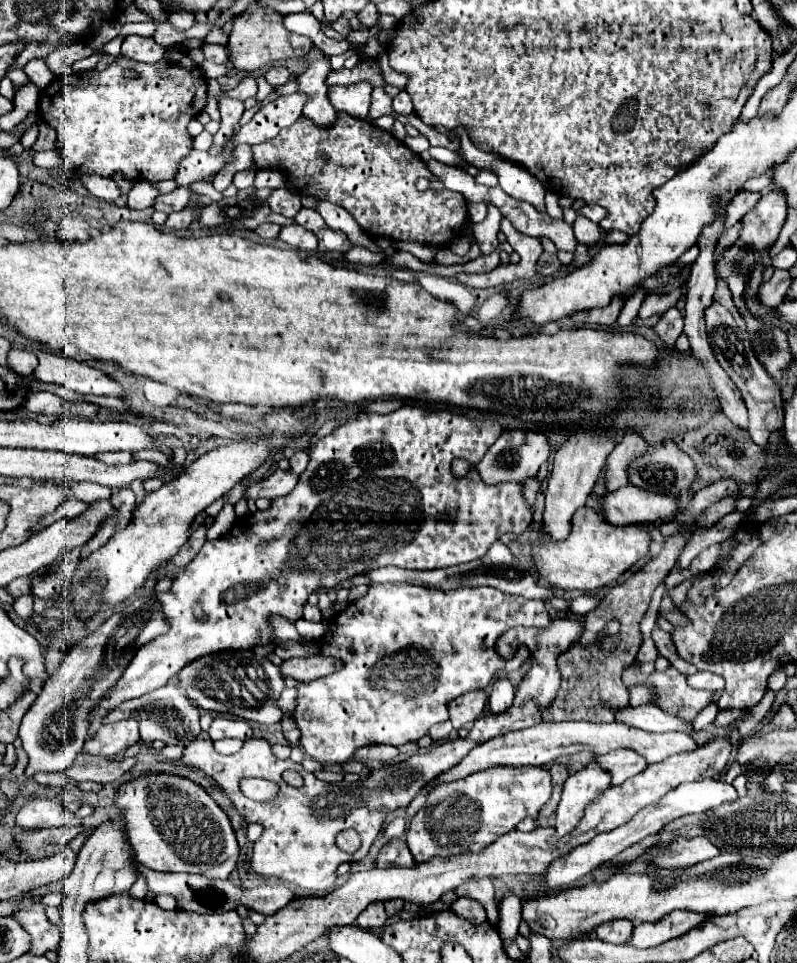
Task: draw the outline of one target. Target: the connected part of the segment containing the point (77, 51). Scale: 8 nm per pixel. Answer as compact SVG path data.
M80 42L80 44L72 44L72 46L68 46L68 48L62 48L62 50L56 50L56 52L48 54L46 62L48 62L48 68L50 68L56 76L60 76L60 74L68 72L68 68L70 68L76 60L88 58L88 56L92 56L92 54L96 54L96 50L94 50L90 44Z

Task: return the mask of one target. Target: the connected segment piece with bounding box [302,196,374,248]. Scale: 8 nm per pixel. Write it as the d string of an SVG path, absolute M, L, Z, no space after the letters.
M302 196L302 206L318 210L328 228L344 232L352 246L366 246L368 248L374 244L370 240L370 236L366 236L360 230L360 226L354 222L354 218L346 210L342 210L342 206L336 206L332 202L324 202L324 200L316 200L312 196Z

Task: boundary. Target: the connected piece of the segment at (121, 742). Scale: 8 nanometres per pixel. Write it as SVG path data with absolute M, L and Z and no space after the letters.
M128 718L128 720L116 722L116 724L100 726L94 732L94 736L86 740L84 752L114 758L122 750L126 750L128 746L136 744L138 740L140 740L140 736L138 736L138 720Z

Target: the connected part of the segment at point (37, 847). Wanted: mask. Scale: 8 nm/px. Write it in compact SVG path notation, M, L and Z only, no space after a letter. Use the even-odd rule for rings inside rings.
M16 826L14 828L14 838L34 856L54 856L64 850L78 834L84 834L84 826L64 826L64 828L54 828L54 830L38 830L38 832L26 832L24 828Z

